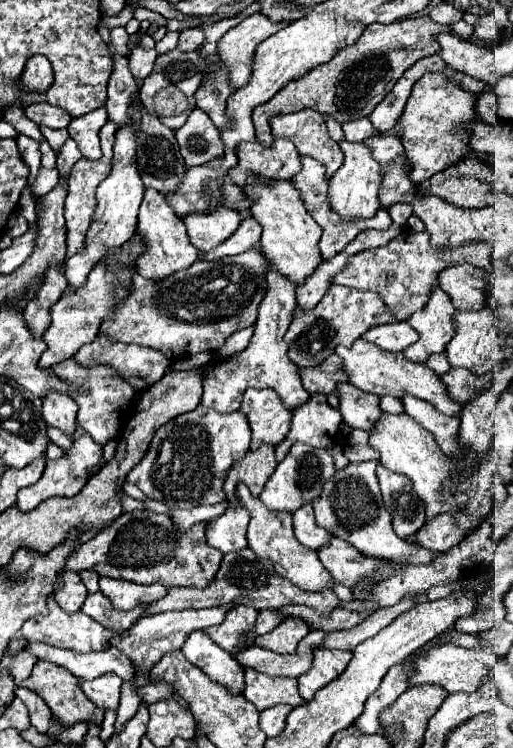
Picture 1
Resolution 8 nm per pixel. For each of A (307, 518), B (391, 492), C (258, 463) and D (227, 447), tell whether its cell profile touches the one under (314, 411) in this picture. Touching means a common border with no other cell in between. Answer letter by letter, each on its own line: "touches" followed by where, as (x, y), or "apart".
A: apart
B: apart
C: touches (274, 454)
D: apart

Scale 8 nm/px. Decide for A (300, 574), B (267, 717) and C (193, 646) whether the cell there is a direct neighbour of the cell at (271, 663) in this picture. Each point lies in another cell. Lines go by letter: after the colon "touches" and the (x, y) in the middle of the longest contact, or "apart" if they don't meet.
A: apart
B: apart
C: touches (237, 661)

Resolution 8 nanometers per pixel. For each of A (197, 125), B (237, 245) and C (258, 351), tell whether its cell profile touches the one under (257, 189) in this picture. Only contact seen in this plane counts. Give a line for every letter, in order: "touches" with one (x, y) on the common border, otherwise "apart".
A: apart
B: touches (260, 225)
C: touches (281, 273)

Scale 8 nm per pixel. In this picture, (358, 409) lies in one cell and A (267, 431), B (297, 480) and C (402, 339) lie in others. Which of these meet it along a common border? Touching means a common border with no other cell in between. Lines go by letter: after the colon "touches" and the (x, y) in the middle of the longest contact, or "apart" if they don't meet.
A: apart
B: apart
C: apart

